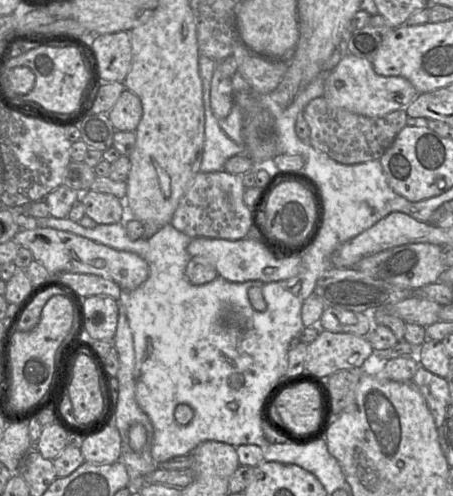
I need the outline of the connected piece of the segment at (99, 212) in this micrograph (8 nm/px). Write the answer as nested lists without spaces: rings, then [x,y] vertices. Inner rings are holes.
[[[91,190],[81,193],[80,200],[85,208],[85,215],[97,224],[115,224],[122,219],[122,201],[112,194]]]

